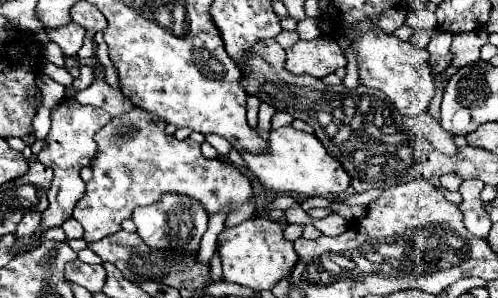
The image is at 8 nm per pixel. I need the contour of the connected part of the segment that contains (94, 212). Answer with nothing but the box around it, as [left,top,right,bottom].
[74,107,254,243]

